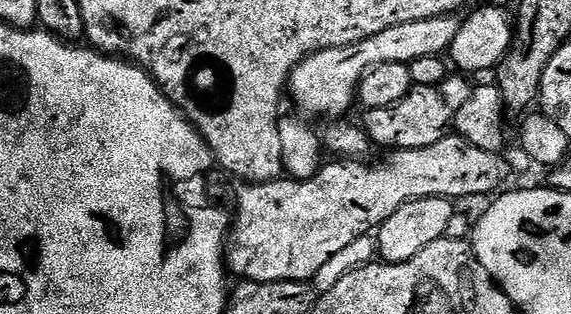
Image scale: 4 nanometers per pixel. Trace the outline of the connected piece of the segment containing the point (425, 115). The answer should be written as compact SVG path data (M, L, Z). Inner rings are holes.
M450 75L441 87L415 85L408 91L408 95L404 95L404 99L400 99L400 103L383 109L365 110L361 114L363 116L362 121L360 120L361 128L365 129L375 146L383 145L386 151L428 147L447 136L460 107L468 103L472 85L465 80L469 81L462 75Z

